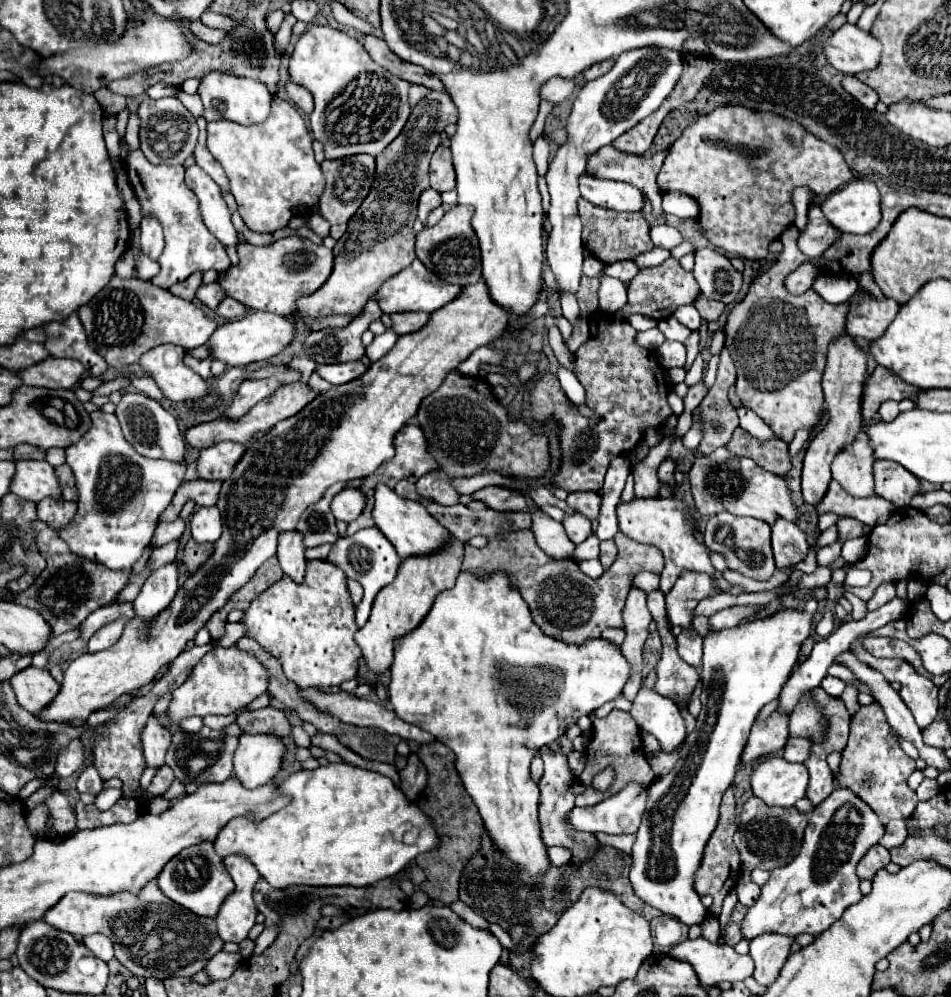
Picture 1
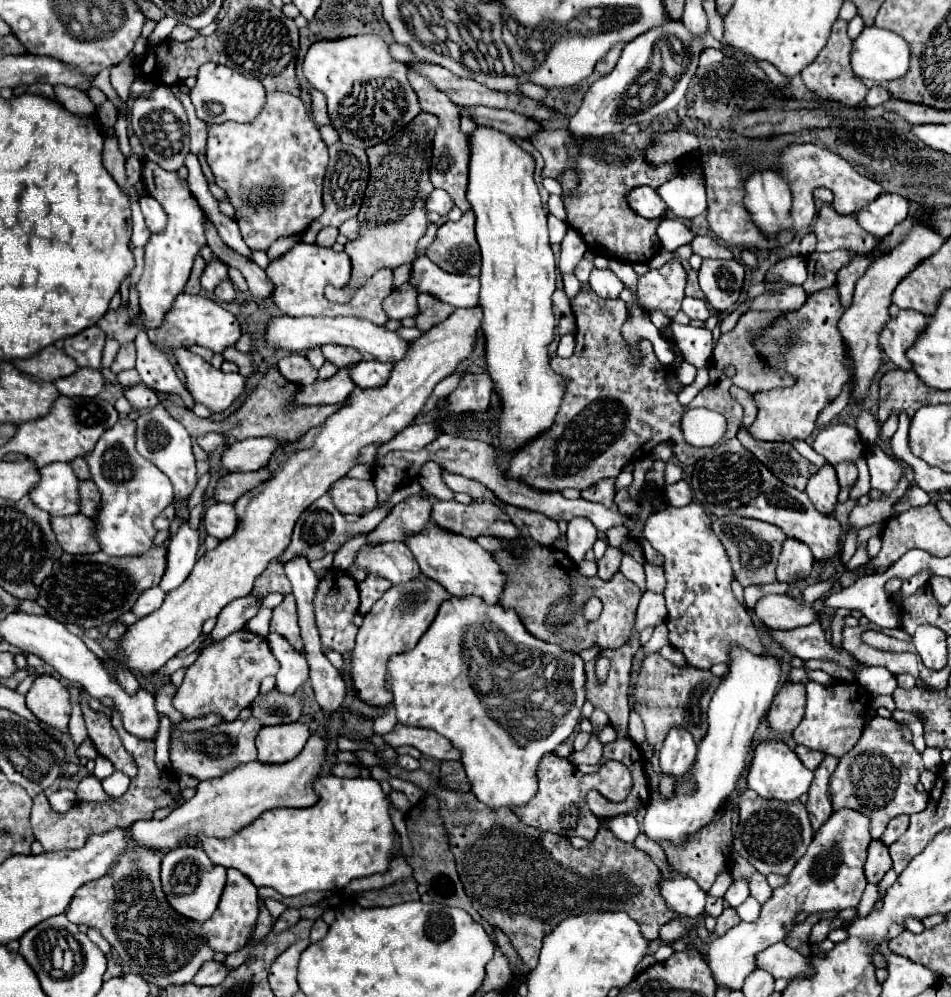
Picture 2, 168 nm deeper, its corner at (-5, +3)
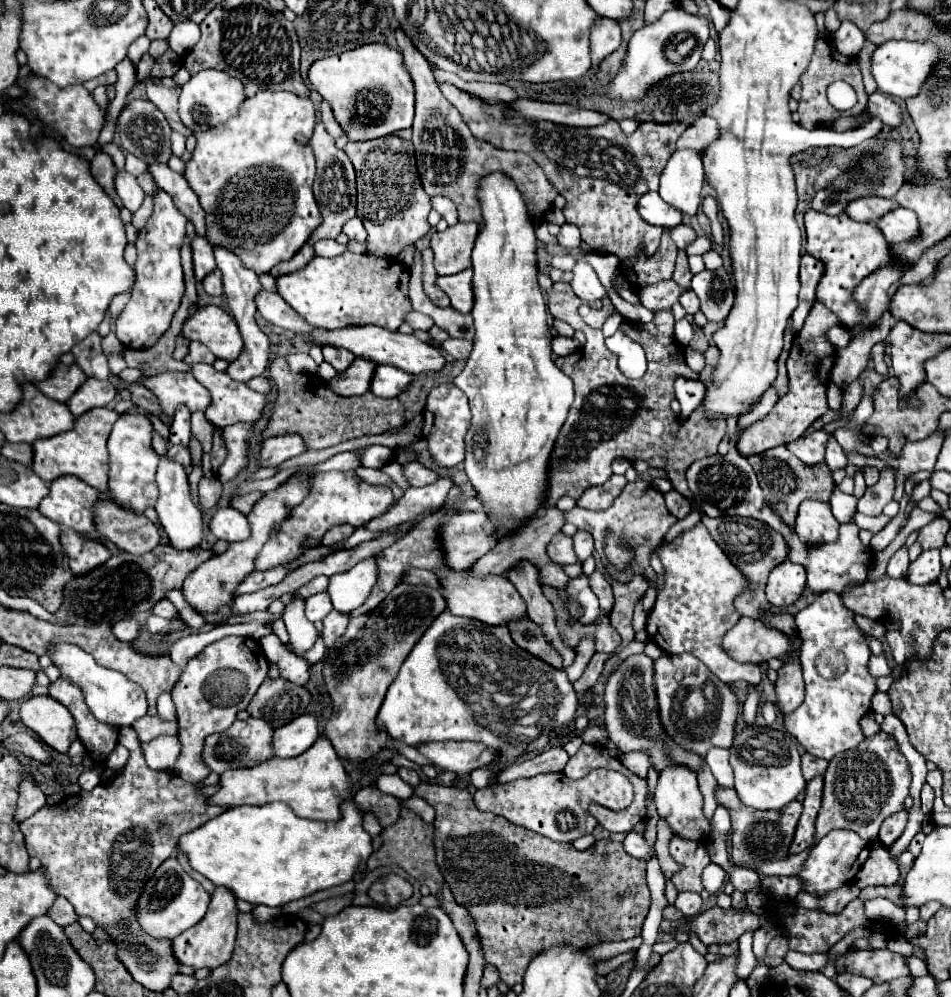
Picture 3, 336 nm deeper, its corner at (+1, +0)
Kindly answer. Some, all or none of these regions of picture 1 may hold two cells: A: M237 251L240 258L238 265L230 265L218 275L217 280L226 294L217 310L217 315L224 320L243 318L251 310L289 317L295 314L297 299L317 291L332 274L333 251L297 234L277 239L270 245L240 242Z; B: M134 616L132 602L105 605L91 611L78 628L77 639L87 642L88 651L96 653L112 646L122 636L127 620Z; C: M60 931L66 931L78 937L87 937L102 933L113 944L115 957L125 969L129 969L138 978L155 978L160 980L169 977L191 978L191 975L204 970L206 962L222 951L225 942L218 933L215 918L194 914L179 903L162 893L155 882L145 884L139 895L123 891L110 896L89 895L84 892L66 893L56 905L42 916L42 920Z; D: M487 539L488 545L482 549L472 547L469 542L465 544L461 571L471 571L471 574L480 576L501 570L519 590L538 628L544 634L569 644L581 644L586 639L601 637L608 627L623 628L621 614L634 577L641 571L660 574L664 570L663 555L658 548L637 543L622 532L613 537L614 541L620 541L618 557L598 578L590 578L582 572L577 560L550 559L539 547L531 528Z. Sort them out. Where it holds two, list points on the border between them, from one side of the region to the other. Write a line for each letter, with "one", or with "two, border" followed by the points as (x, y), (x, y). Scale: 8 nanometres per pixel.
A: two, border (226, 296), (235, 298), (250, 310)
B: two, border (126, 620), (120, 615), (107, 622), (87, 642)
C: one
D: one

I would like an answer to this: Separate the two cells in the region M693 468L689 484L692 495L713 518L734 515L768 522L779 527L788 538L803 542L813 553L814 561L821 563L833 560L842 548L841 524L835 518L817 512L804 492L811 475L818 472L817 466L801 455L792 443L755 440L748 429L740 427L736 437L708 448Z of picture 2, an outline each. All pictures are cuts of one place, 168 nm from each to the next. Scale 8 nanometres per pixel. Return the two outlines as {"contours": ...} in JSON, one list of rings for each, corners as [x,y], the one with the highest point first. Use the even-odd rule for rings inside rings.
{"contours":[[[[740,427],[736,438],[765,465],[771,475],[798,491],[805,491],[811,475],[818,472],[817,466],[801,455],[792,443],[755,440],[745,427]]],[[[730,438],[708,448],[708,451],[693,465],[693,468],[689,484],[692,495],[713,518],[734,515],[768,522],[768,524],[779,527],[788,538],[795,538],[795,540],[803,542],[813,553],[814,561],[821,563],[833,560],[835,554],[842,548],[841,524],[835,518],[822,516],[820,512],[817,512],[806,492],[787,486],[776,476],[771,475],[765,465],[743,447],[738,438]]]]}

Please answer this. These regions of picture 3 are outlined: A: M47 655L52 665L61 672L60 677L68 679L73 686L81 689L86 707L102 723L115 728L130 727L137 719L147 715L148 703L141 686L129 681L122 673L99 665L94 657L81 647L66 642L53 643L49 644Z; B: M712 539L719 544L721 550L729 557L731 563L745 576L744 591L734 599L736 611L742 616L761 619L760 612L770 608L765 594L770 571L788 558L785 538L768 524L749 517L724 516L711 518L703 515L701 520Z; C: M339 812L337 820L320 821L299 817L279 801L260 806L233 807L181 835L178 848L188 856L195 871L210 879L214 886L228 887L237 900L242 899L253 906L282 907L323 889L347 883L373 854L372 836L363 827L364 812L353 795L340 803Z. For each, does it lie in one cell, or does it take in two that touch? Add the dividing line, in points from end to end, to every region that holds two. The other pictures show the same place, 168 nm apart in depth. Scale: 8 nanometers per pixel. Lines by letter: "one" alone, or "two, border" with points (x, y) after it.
A: one
B: one
C: one

